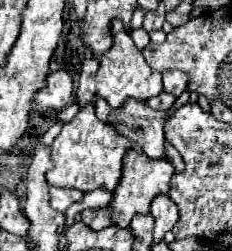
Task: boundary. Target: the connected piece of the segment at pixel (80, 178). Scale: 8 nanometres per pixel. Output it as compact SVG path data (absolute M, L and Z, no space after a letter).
M87 104L79 110L79 114L63 124L59 136L53 142L53 152L51 152L51 160L53 160L53 168L45 174L47 182L51 186L59 186L59 188L77 188L83 192L95 190L99 186L107 186L109 190L115 188L115 184L119 184L119 176L121 176L121 162L125 152L131 148L131 142L123 136L119 136L119 132L115 132L115 128L107 122L101 122L95 116L95 106Z

